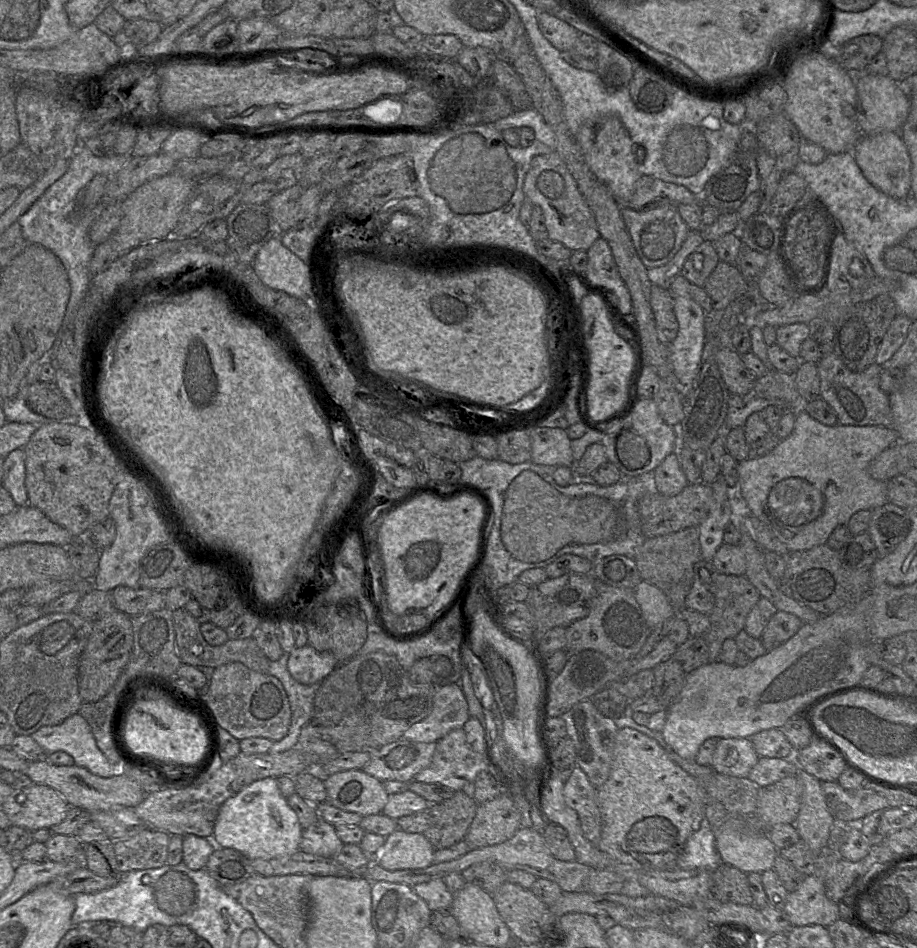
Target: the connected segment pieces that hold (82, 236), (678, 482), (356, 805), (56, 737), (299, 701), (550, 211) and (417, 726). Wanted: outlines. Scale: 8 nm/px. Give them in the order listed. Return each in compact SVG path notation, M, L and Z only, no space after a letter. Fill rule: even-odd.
M80 145L80 148L69 160L65 174L48 187L44 194L17 220L21 225L24 239L28 243L40 244L53 252L67 271L70 298L64 315L64 326L75 318L93 277L89 270L89 264L96 245L89 238L89 228L106 205L101 202L91 210L78 210L77 195L94 176L98 174L113 176L128 163L129 159L130 155L118 154L98 157L87 147Z
M678 452L669 454L654 470L656 491L664 496L676 496L689 484L680 465Z
M362 769L338 772L324 777L327 802L361 816L381 814L389 797L383 781Z
M73 714L53 726L43 726L31 737L45 751L65 752L72 756L75 765L103 778L109 778L120 769L112 765L98 748L91 728L79 714Z
M284 652L276 661L270 661L268 674L276 677L283 685L291 708L291 724L287 735L273 743L268 753L277 754L298 746L303 726L313 718L314 698L320 683L306 685L293 678L288 670L290 653Z
M558 152L532 159L524 180L524 194L527 201L542 208L550 240L558 241L572 251L588 251L601 237L593 212Z
M459 682L442 683L436 686L430 714L410 726L402 738L437 743L450 731L462 728L469 718L467 701Z

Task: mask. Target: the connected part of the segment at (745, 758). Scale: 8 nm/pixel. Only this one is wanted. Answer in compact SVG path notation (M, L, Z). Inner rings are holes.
M748 738L719 739L710 767L714 773L746 778L759 758Z

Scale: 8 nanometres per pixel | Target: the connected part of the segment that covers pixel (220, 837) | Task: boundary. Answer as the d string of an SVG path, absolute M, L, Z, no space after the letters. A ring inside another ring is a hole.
M277 778L253 782L220 807L212 834L217 848L234 849L248 859L272 859L299 850L303 829L299 819L279 790Z

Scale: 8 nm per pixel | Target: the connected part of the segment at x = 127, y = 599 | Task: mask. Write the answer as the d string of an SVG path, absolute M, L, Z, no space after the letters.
M118 586L110 592L114 608L129 615L137 616L165 608L165 592L146 588Z

